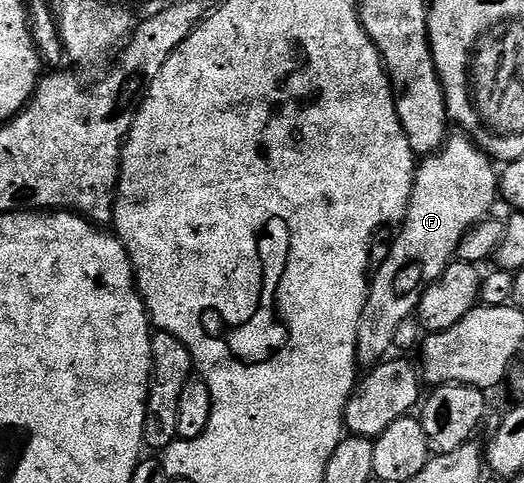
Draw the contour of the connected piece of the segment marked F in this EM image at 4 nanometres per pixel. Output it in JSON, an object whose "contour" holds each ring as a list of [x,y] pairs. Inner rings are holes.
{"contour":[[[447,137],[442,149],[421,159],[414,176],[410,207],[400,223],[402,231],[395,236],[394,242],[392,238],[384,264],[373,271],[369,279],[364,312],[360,316],[360,328],[356,328],[359,367],[373,368],[389,355],[386,353],[394,350],[396,328],[400,328],[400,324],[404,324],[404,320],[408,320],[417,311],[427,288],[455,261],[463,236],[489,215],[494,200],[499,197],[500,174],[497,169],[494,171],[495,163],[490,155],[485,154],[469,137],[457,137]]]}

